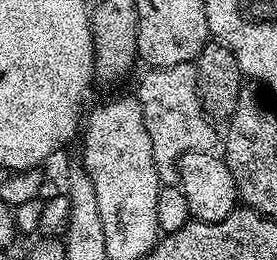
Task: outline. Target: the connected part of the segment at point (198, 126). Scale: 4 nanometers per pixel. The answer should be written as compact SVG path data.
M194 62L173 64L169 68L151 68L139 82L137 97L139 107L153 144L153 164L163 186L178 186L179 161L185 152L210 151L215 142L212 119L203 110L197 88L197 72Z

